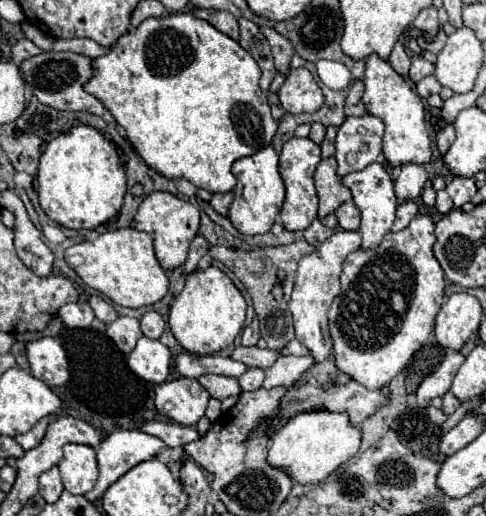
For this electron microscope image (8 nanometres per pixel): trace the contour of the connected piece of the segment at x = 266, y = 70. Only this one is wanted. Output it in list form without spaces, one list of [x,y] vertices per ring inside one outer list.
[[[239,19],[239,31],[241,31],[241,37],[239,37],[239,45],[251,53],[251,57],[259,63],[263,75],[261,75],[261,89],[267,93],[269,91],[269,85],[277,73],[275,65],[273,65],[273,55],[271,55],[271,47],[265,39],[265,35],[259,31],[259,27],[249,21],[249,19]]]

